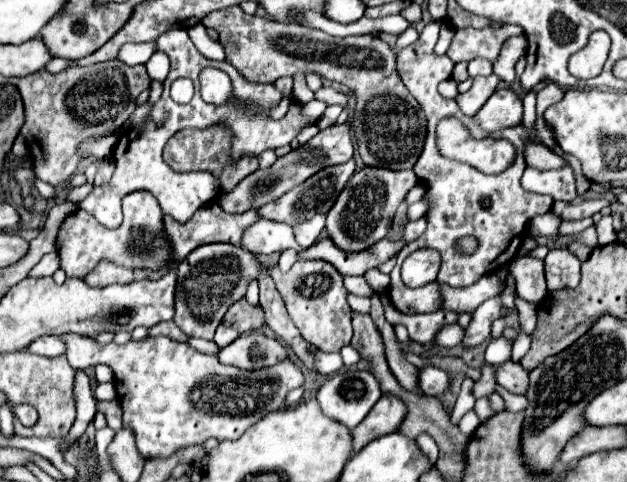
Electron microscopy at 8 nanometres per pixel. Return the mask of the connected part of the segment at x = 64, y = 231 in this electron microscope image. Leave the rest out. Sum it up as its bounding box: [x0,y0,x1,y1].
[56,190,170,278]

